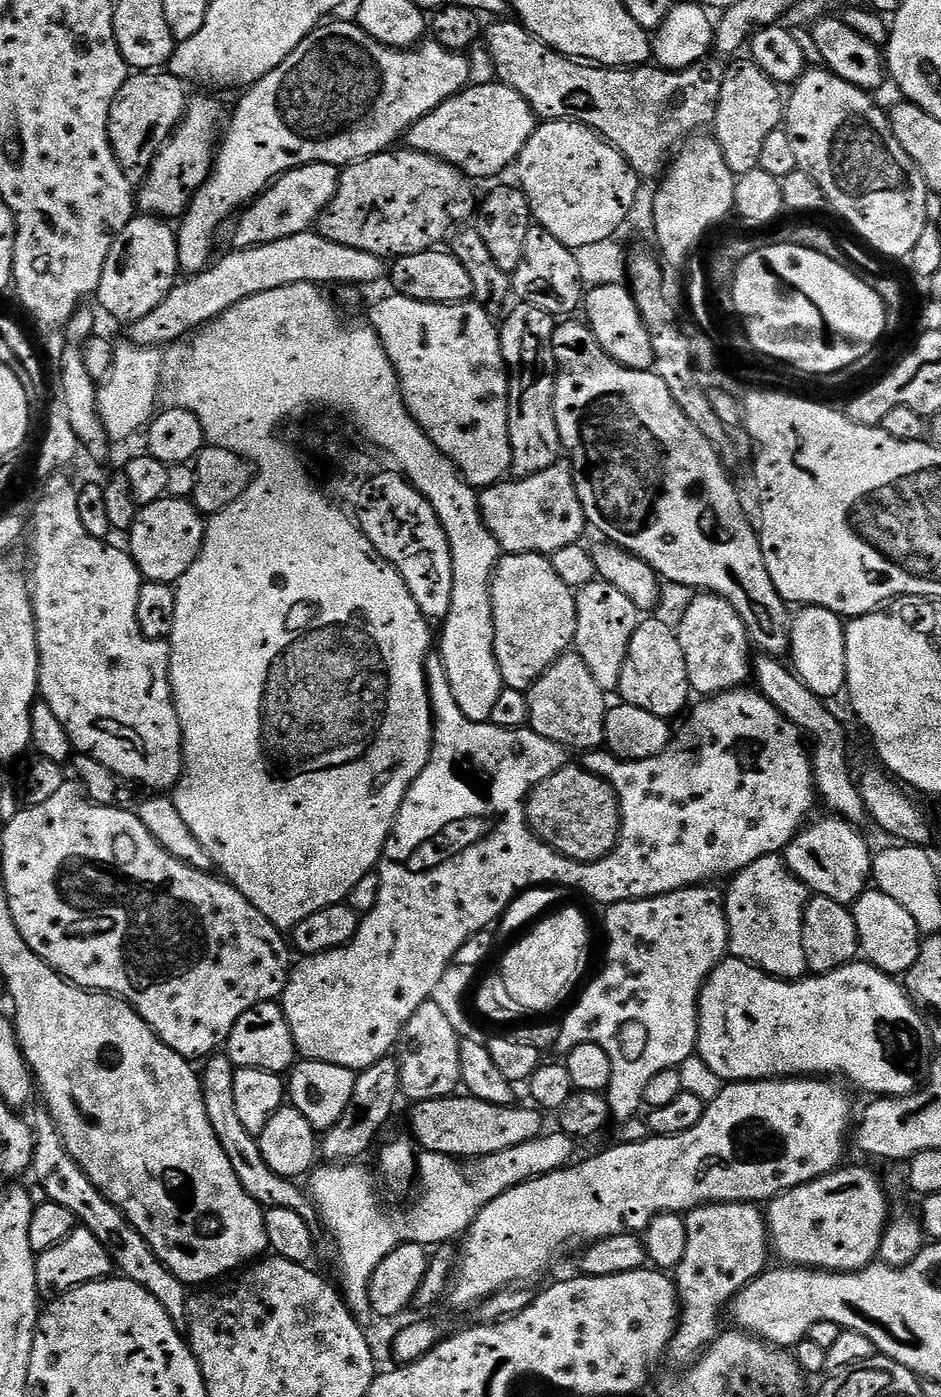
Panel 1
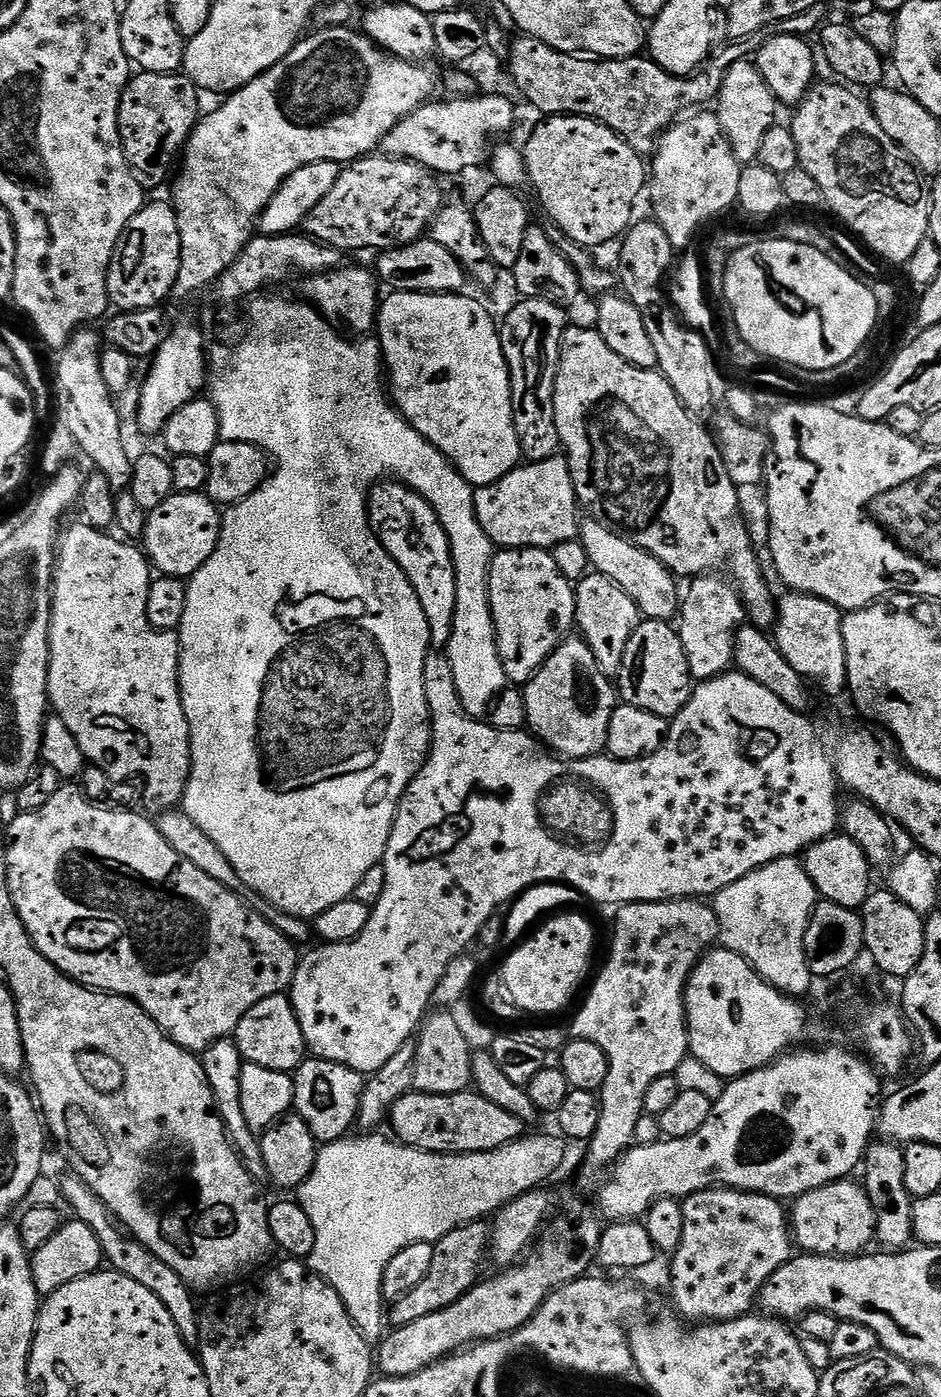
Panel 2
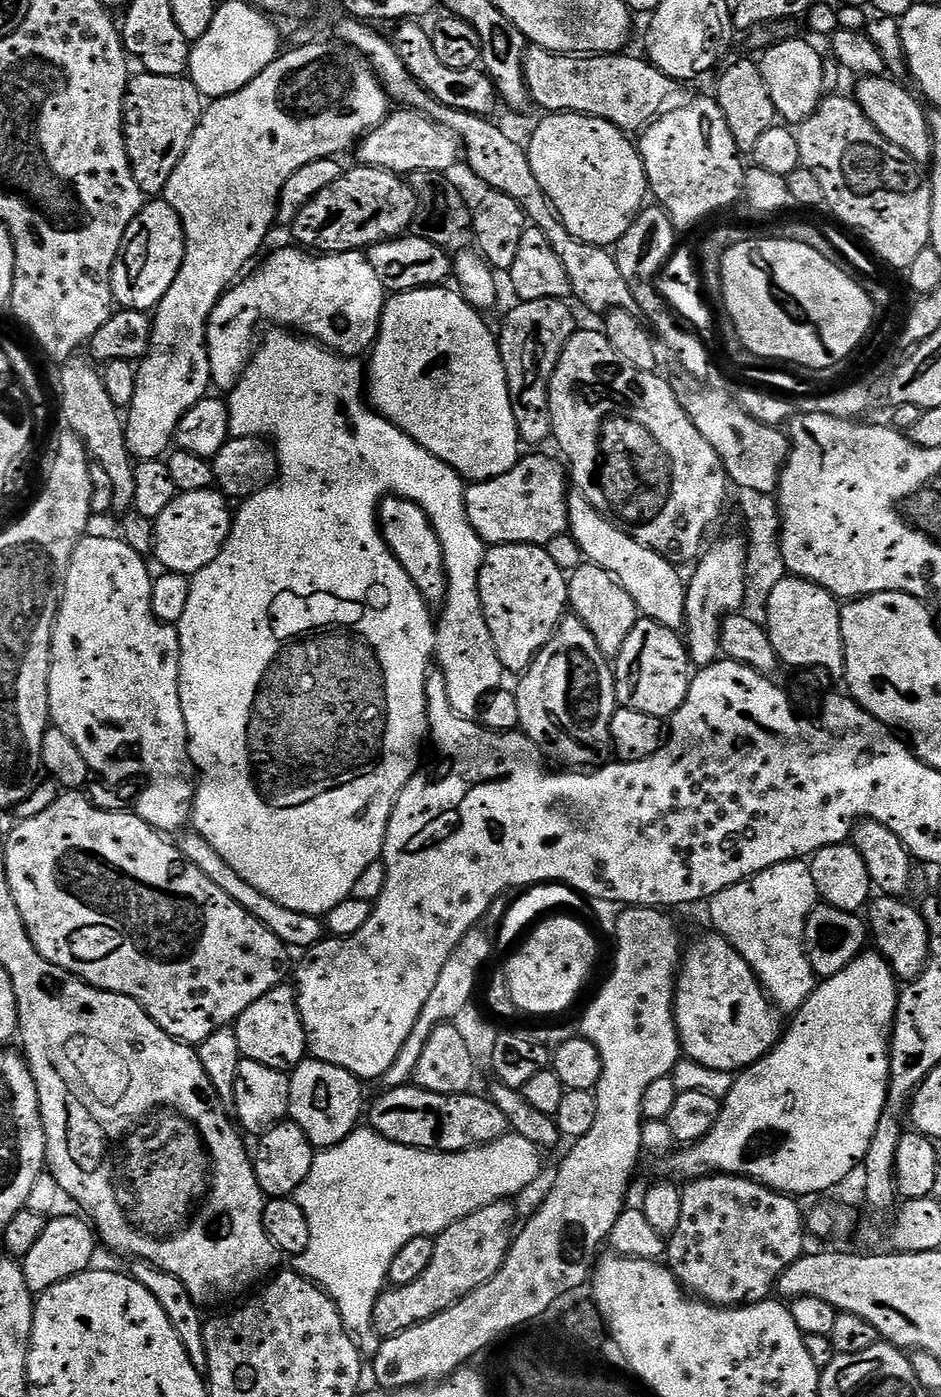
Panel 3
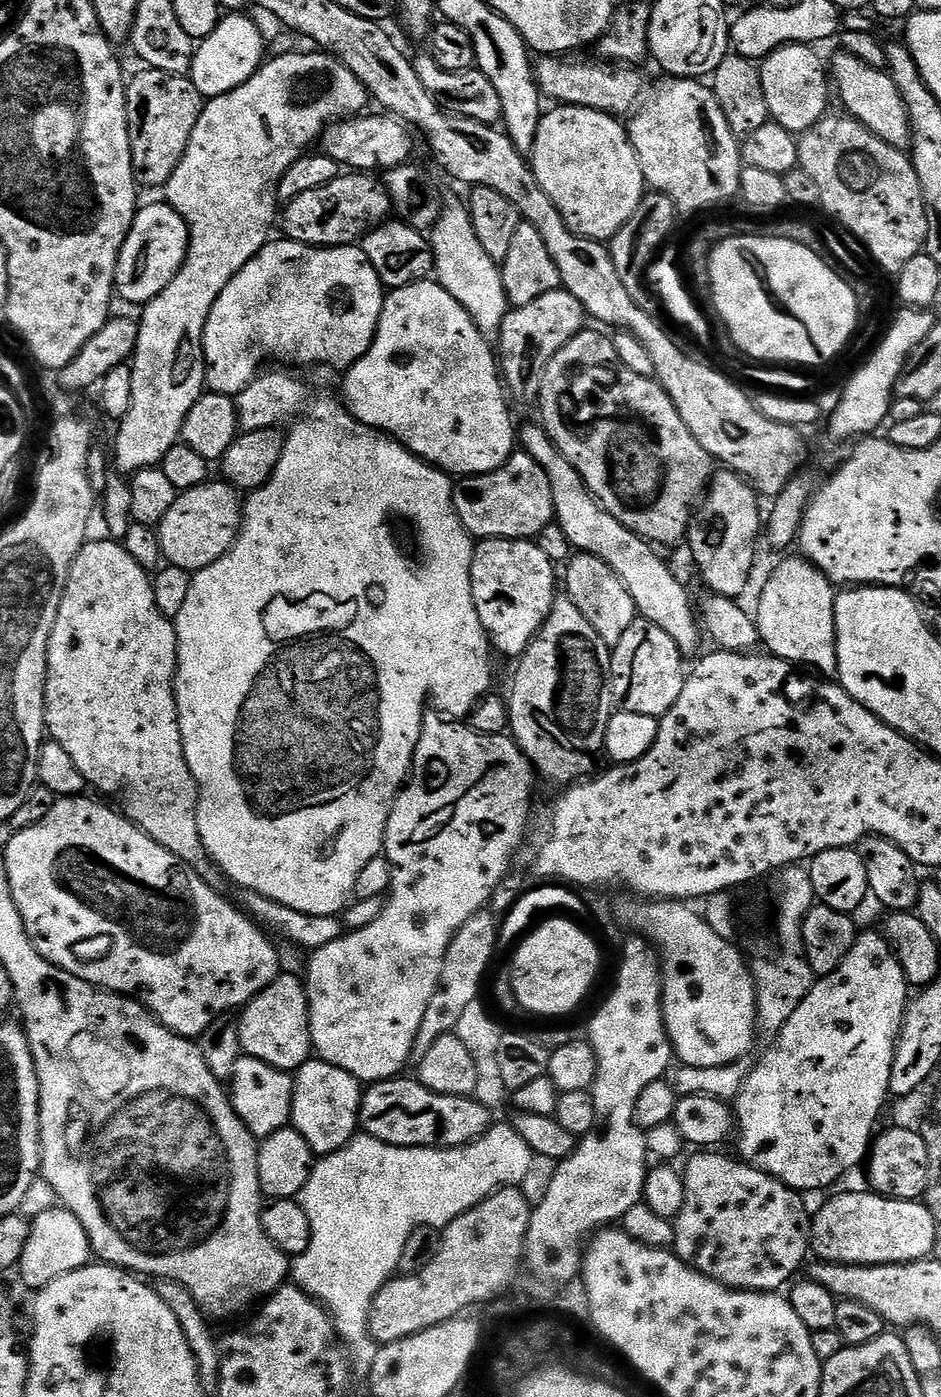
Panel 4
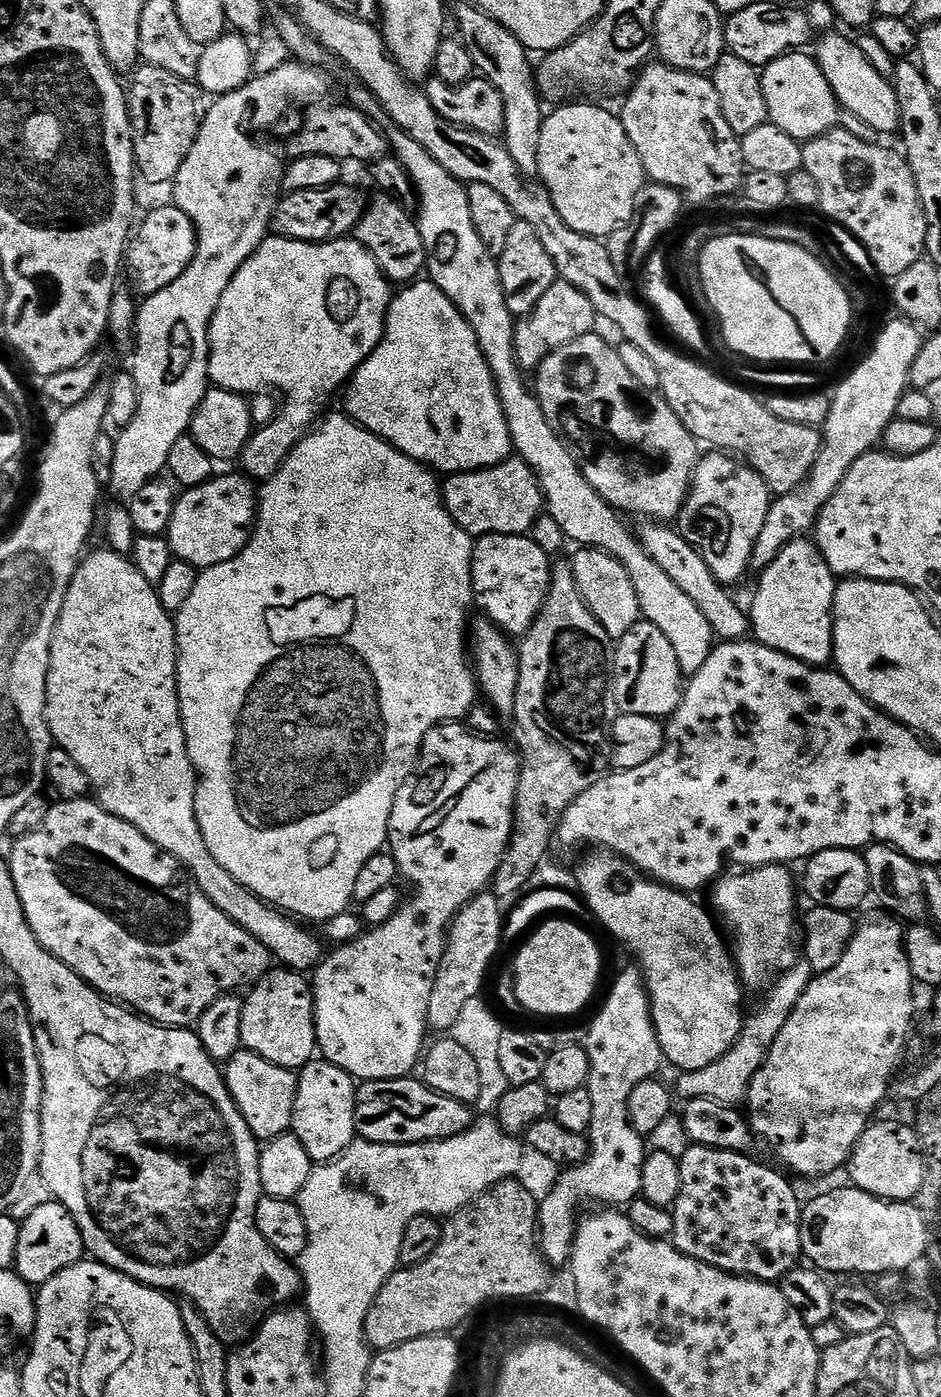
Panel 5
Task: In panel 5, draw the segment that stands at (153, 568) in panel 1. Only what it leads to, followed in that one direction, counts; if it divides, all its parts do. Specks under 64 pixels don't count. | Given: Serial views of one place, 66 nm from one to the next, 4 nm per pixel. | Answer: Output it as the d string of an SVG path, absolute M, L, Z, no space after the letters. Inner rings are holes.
M216 474L197 488L181 491L166 533L173 557L198 570L230 562L248 544L248 537L256 522L257 507L257 489L253 481L243 474Z

